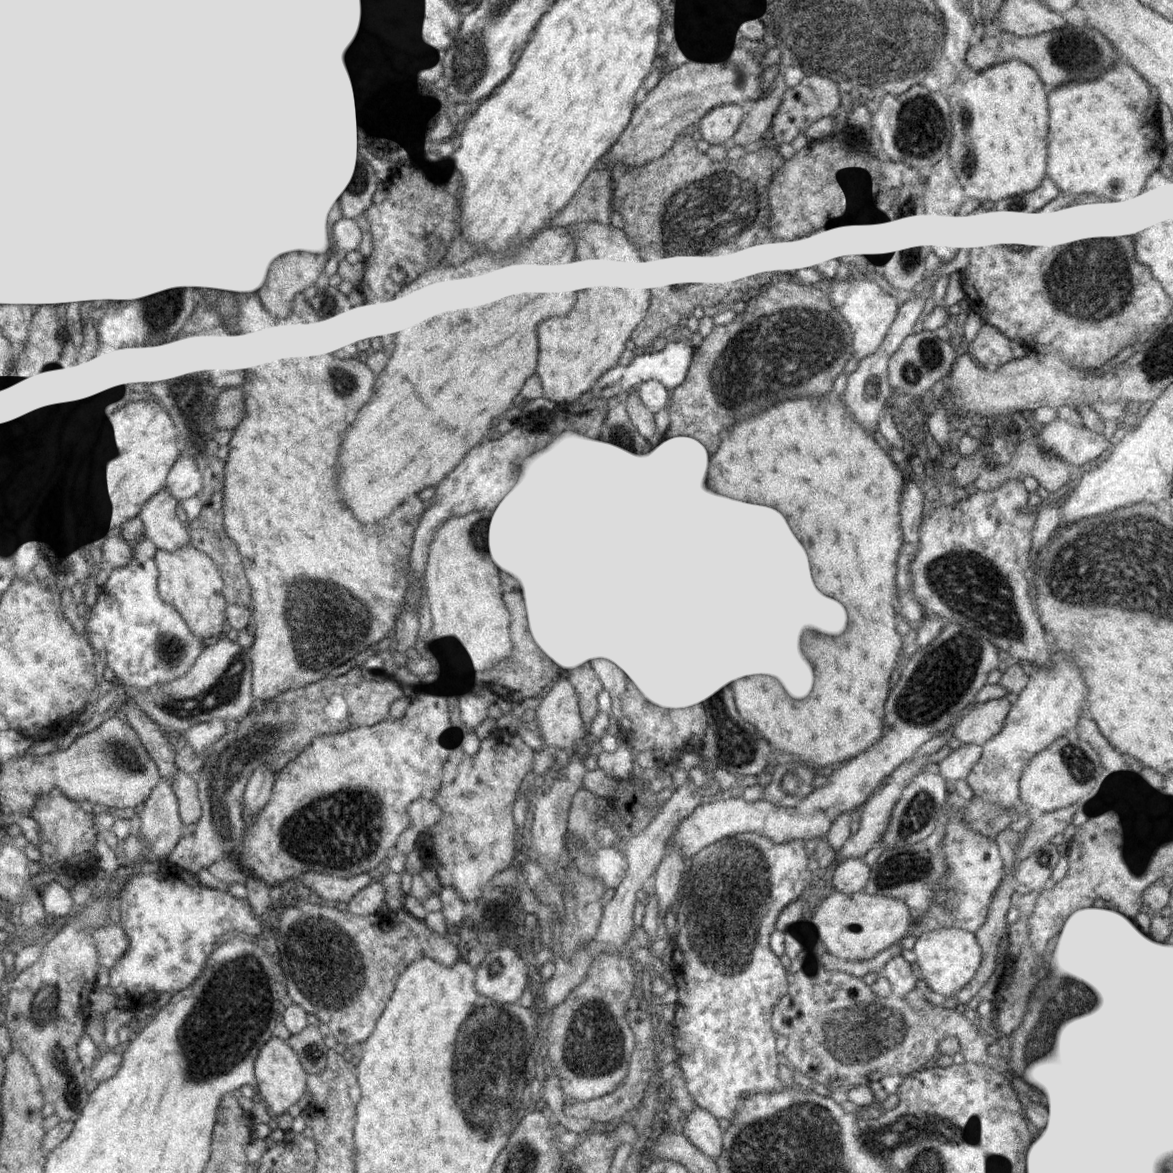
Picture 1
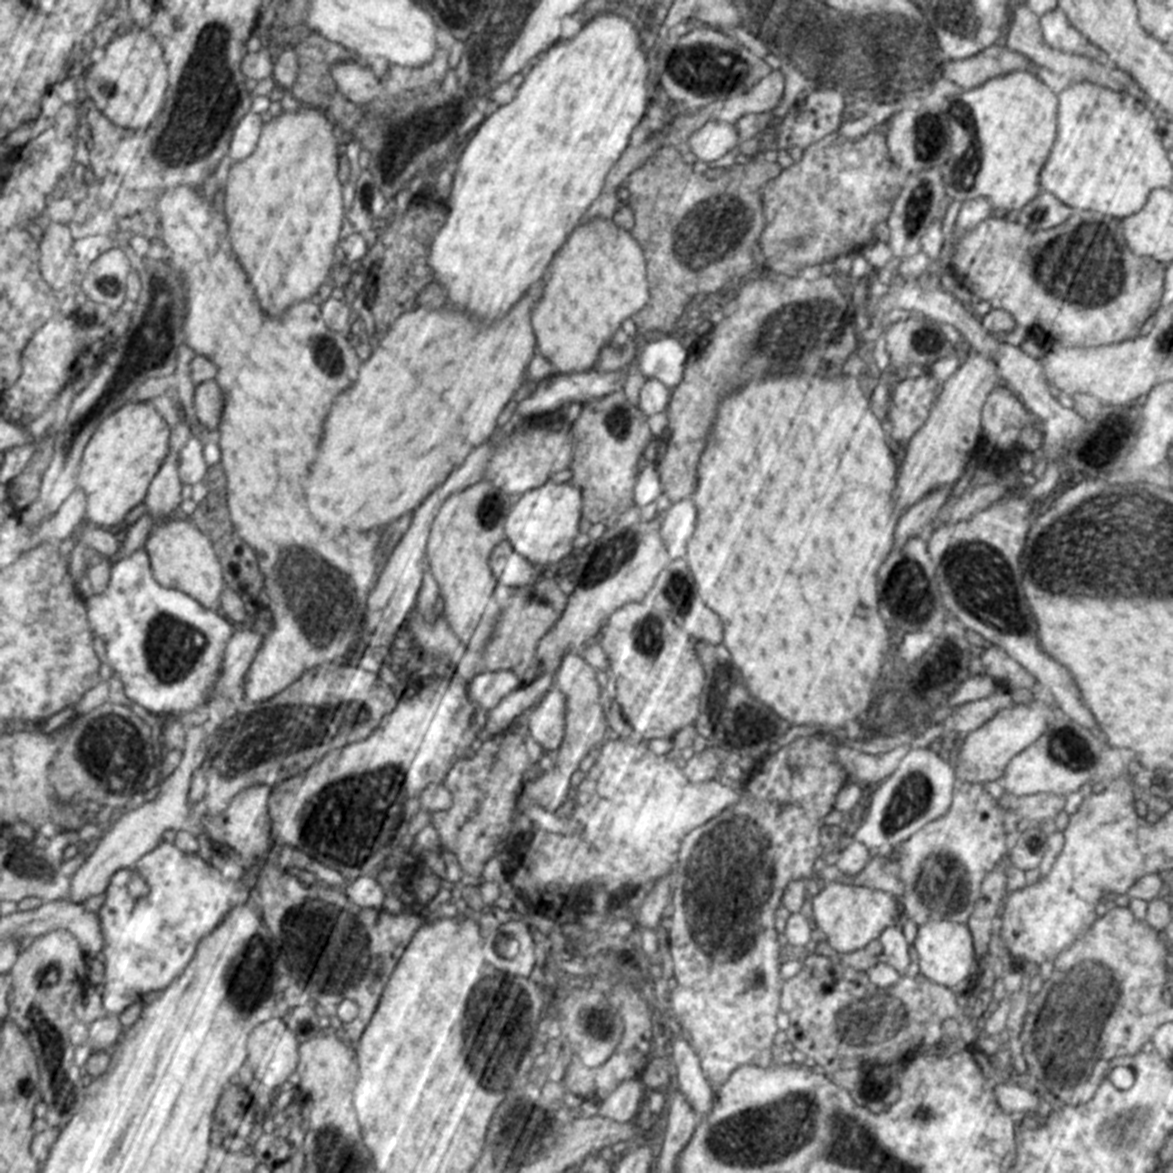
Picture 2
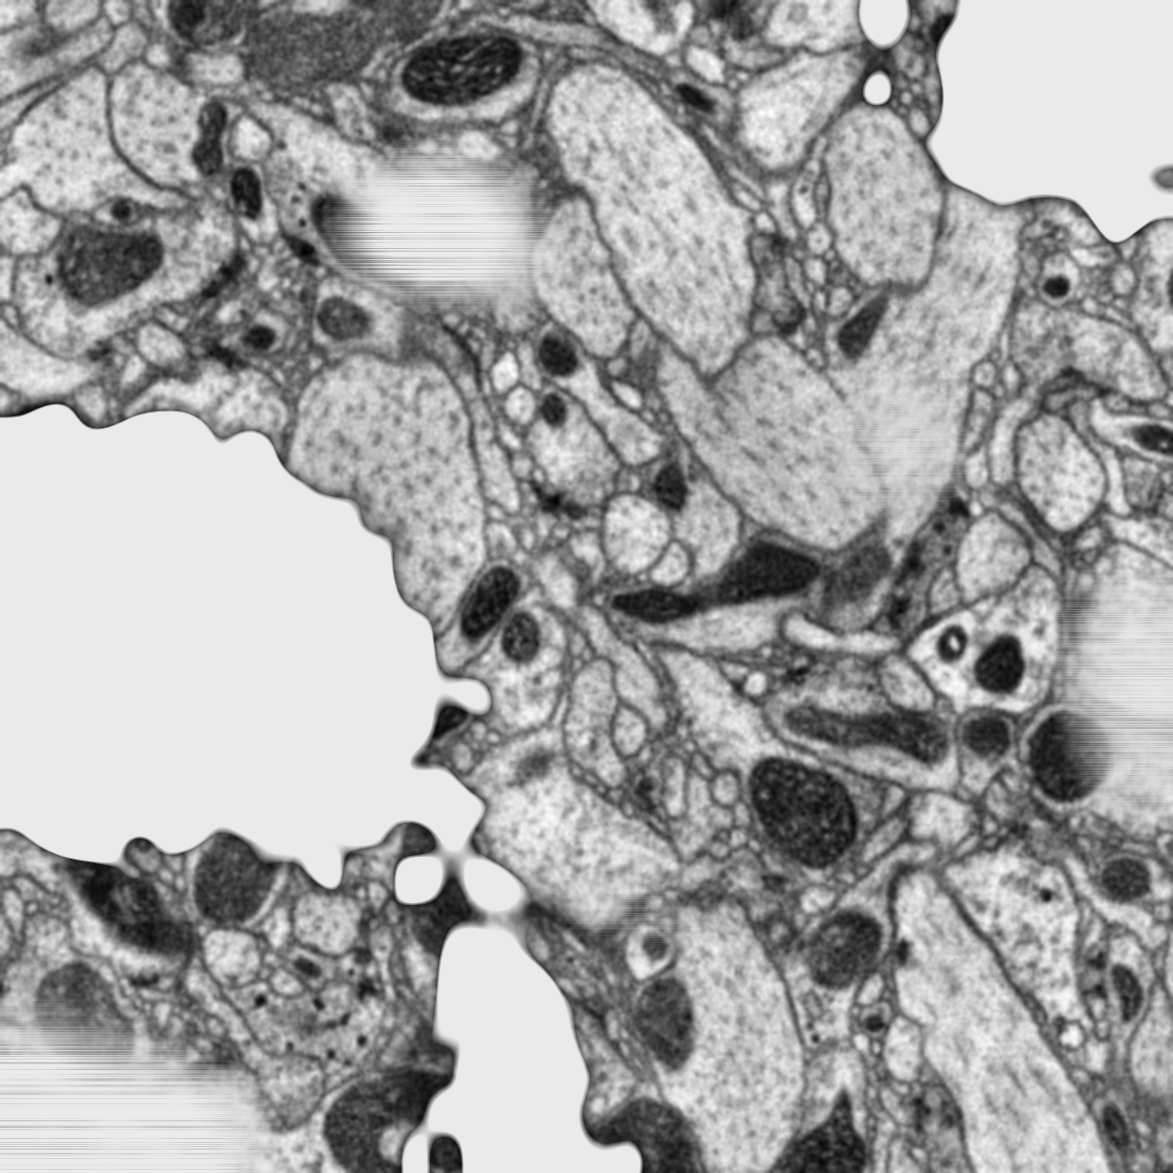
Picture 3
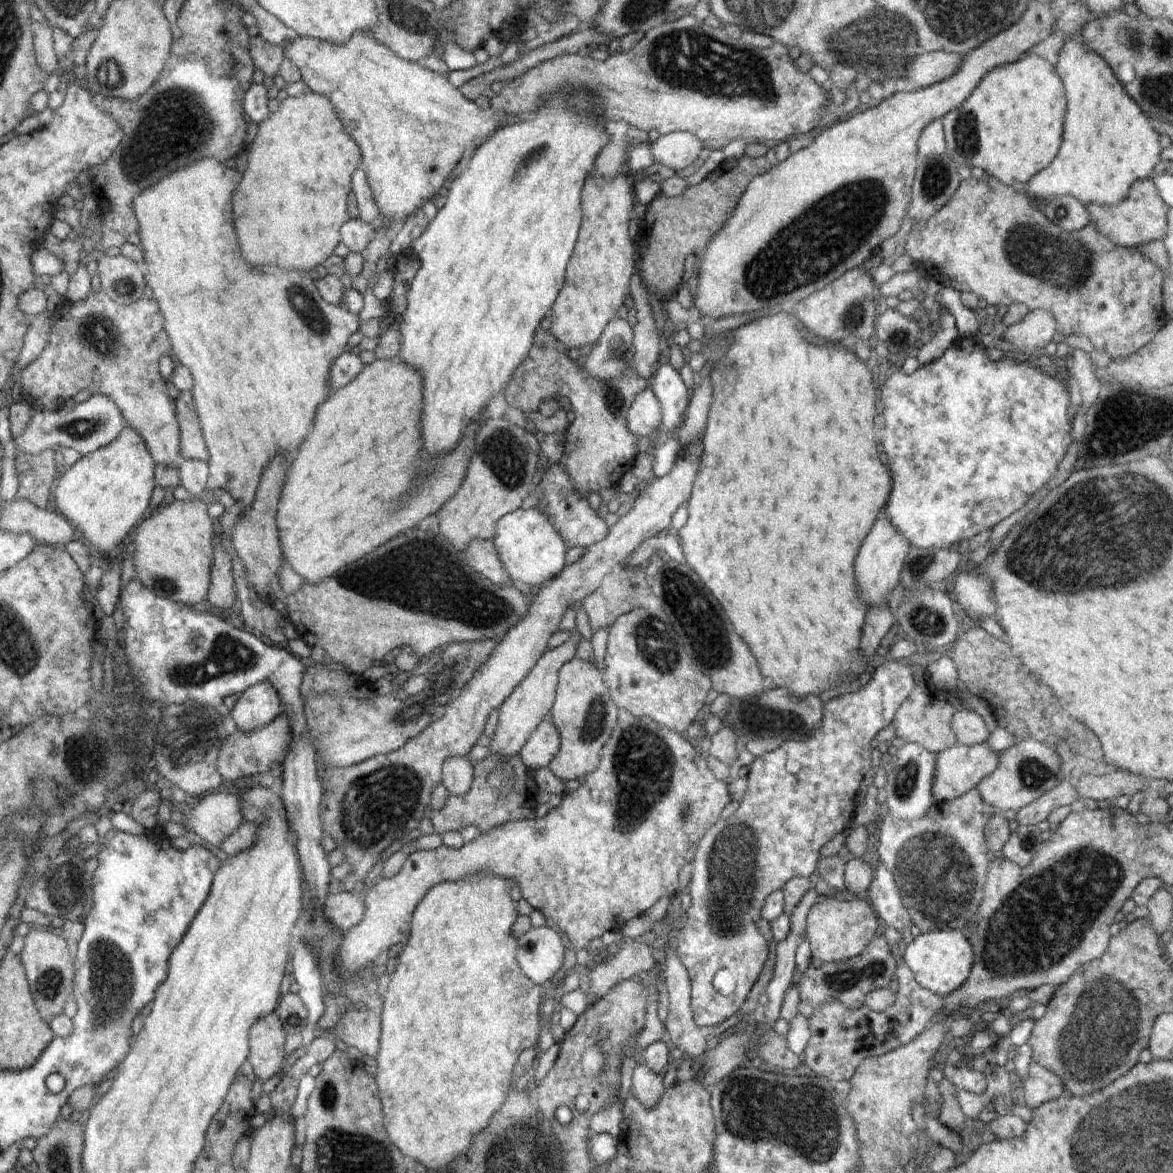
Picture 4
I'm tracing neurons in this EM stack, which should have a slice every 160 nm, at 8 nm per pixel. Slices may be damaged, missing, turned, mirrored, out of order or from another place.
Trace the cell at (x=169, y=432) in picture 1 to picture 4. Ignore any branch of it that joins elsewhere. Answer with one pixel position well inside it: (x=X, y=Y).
(x=107, y=491)

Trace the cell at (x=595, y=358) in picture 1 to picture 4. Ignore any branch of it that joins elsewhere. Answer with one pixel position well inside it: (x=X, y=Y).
(x=601, y=271)

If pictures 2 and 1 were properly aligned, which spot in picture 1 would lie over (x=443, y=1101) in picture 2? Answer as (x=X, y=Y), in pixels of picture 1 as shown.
(x=448, y=1132)

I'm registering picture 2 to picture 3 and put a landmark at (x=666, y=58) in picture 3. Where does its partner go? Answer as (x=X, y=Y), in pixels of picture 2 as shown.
(x=506, y=58)

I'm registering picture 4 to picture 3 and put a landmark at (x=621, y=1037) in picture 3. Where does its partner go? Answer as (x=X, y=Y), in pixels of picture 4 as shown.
(x=551, y=1037)

